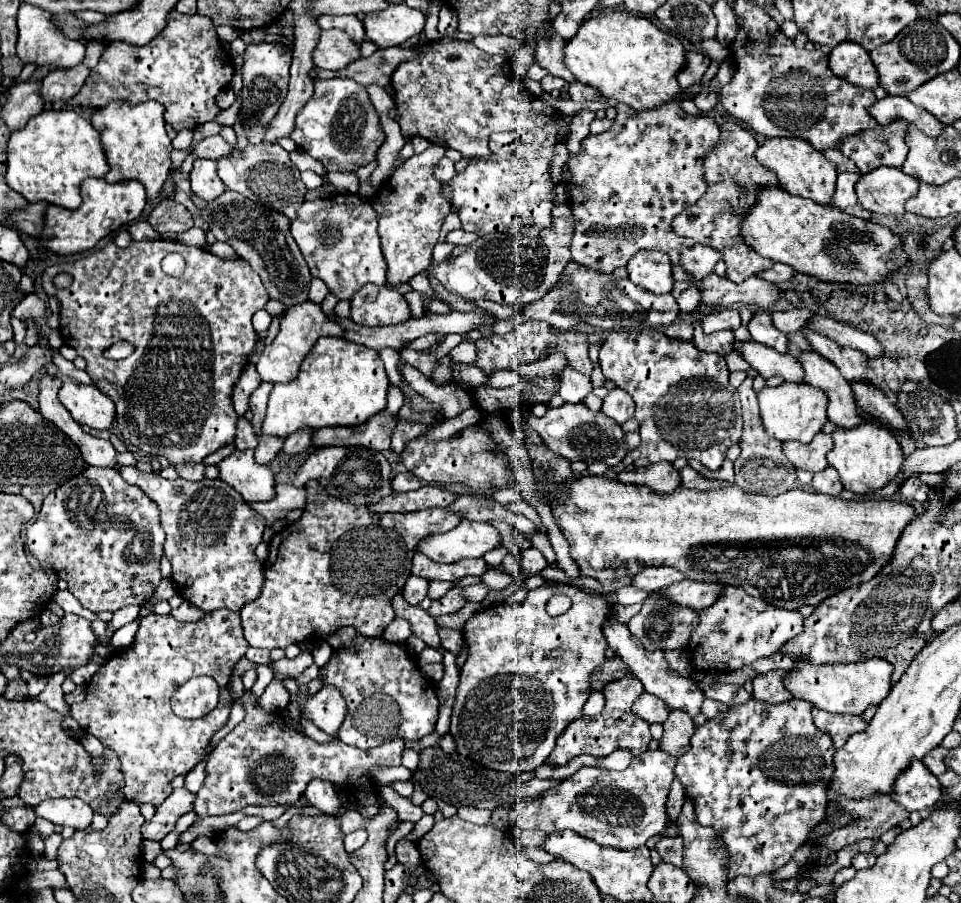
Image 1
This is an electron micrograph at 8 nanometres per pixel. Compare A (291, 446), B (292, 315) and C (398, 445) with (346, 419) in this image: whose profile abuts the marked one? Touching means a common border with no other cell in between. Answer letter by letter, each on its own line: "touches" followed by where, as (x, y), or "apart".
A: touches (297, 431)
B: touches (305, 357)
C: apart

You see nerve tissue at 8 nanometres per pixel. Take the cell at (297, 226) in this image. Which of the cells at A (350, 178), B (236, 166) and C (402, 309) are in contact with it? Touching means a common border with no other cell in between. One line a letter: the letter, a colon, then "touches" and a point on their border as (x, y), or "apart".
A: touches (346, 192)
B: touches (297, 210)
C: touches (364, 285)

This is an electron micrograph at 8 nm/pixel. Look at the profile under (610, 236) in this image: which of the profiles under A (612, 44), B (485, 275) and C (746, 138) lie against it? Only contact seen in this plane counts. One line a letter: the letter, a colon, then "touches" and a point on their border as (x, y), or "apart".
A: touches (645, 108)
B: touches (573, 232)
C: touches (696, 201)

